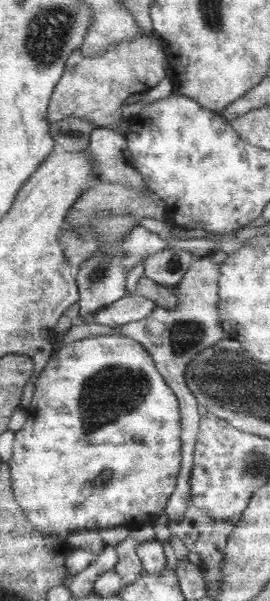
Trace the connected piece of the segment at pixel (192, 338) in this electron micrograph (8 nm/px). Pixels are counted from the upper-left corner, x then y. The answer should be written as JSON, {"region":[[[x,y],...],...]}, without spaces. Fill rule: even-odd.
{"region":[[[203,255],[195,257],[186,270],[184,277],[174,288],[178,304],[174,308],[156,308],[144,319],[131,321],[130,323],[109,326],[90,322],[88,324],[74,324],[63,337],[62,346],[70,345],[74,341],[80,341],[88,337],[101,335],[125,335],[131,337],[142,344],[146,351],[153,357],[157,370],[162,374],[170,389],[179,401],[181,415],[181,468],[177,477],[177,486],[168,500],[166,512],[168,513],[168,526],[172,521],[180,521],[186,515],[186,509],[192,506],[190,497],[190,476],[193,469],[193,455],[199,432],[201,415],[198,412],[198,402],[196,396],[188,387],[185,371],[188,362],[197,356],[203,349],[216,345],[218,341],[224,339],[226,333],[220,322],[220,312],[218,312],[218,279],[220,279],[220,264],[212,261],[214,255]],[[154,323],[162,323],[164,331],[158,335],[150,331]]]}

